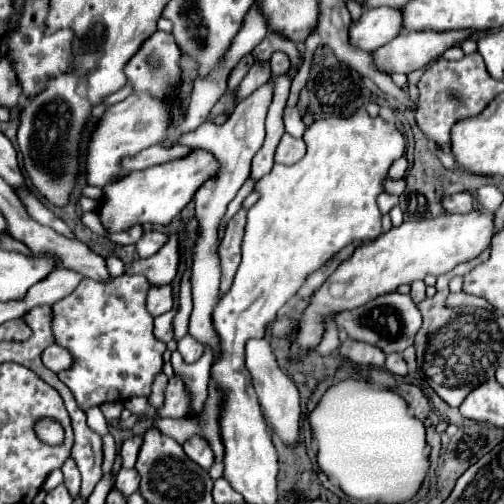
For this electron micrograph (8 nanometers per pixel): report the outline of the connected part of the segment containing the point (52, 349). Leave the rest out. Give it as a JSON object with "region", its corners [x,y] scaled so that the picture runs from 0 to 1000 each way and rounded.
{"region":[[[105,683],[97,690],[89,690],[89,702],[85,702],[85,718],[97,734],[105,734],[109,742],[125,738],[125,734],[137,734],[145,726],[145,706],[137,694],[129,694],[125,687],[117,683]]]}

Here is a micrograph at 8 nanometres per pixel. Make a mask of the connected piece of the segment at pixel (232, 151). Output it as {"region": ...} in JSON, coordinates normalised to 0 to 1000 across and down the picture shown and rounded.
{"region":[[[530,163],[526,171],[518,171],[514,179],[506,179],[490,198],[474,202],[470,214],[462,218],[458,234],[431,250],[423,242],[407,242],[399,246],[391,258],[363,266],[355,274],[359,288],[369,288],[383,296],[407,294],[415,302],[427,306],[431,321],[438,325],[438,337],[431,345],[431,353],[407,361],[391,385],[387,385],[387,437],[391,437],[391,476],[383,480],[383,504],[379,504],[379,583],[383,583],[383,619],[375,627],[375,663],[383,671],[391,671],[399,683],[415,687],[423,694],[423,722],[427,714],[438,706],[438,687],[435,687],[435,667],[423,651],[423,635],[419,635],[419,619],[427,611],[427,603],[438,591],[435,579],[435,556],[438,556],[438,520],[435,520],[435,500],[431,500],[431,484],[435,484],[435,444],[438,433],[446,429],[450,405],[466,393],[470,377],[482,369],[482,361],[494,353],[498,345],[498,317],[502,310],[514,302],[514,294],[522,290],[526,278],[526,230],[530,230],[530,214],[538,206],[542,194],[542,171],[538,163]]]}

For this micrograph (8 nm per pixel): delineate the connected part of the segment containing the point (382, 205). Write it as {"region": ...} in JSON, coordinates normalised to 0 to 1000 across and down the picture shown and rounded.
{"region":[[[756,381],[752,389],[748,389],[748,413],[760,421],[760,425],[768,425],[780,409],[788,409],[792,405],[792,393],[788,389],[776,389],[776,385],[764,385],[764,381]]]}

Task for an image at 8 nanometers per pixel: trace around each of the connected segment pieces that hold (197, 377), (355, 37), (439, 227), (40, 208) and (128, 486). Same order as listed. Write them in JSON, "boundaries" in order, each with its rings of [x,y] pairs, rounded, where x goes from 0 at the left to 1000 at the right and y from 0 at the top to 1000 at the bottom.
{"boundaries":[[[[407,690],[407,702],[387,722],[367,722],[357,700],[339,702],[339,720],[347,738],[363,746],[371,770],[379,774],[379,821],[399,821],[403,798],[411,790],[411,758],[415,758],[415,734],[419,734],[419,694]]],[[[736,16],[696,48],[692,71],[700,91],[720,99],[748,99],[752,91],[776,83],[800,56],[800,20],[796,16]]],[[[938,413],[927,425],[875,425],[863,433],[812,437],[772,460],[756,464],[744,480],[712,488],[692,516],[685,516],[665,544],[621,583],[617,603],[597,623],[597,651],[585,679],[585,698],[601,702],[625,690],[641,663],[641,627],[657,631],[661,619],[696,615],[724,599],[788,575],[796,563],[839,556],[843,548],[875,548],[895,540],[907,524],[946,512],[958,496],[974,492],[982,468],[982,425],[958,413]]],[[[38,373],[38,377],[34,377],[34,389],[38,389],[38,397],[50,405],[50,413],[54,413],[54,421],[62,425],[65,437],[73,437],[77,444],[89,444],[89,448],[97,448],[97,452],[105,452],[105,456],[113,456],[113,460],[121,460],[121,464],[133,464],[133,468],[149,472],[145,460],[133,452],[133,444],[129,444],[125,437],[117,437],[113,429],[105,429],[105,425],[73,397],[73,389],[69,389],[65,381]]],[[[240,929],[232,948],[228,948],[228,968],[244,980],[244,984],[260,984],[264,976],[276,972],[276,940],[272,933],[248,933]]]]}

